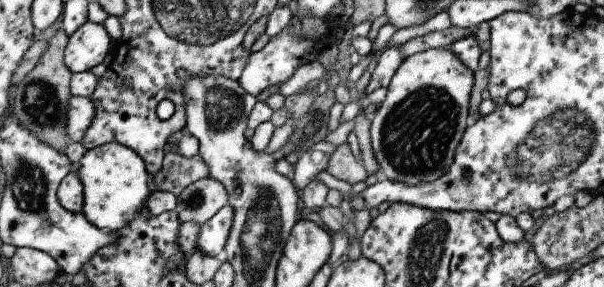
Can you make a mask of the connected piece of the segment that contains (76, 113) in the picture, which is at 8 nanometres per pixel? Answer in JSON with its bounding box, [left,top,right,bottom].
[66,95,96,142]

